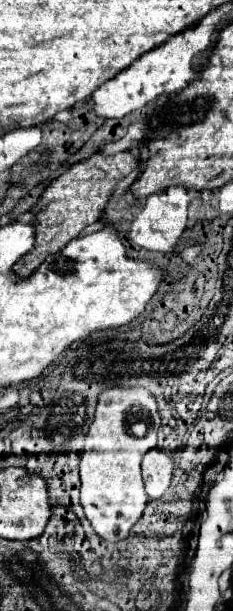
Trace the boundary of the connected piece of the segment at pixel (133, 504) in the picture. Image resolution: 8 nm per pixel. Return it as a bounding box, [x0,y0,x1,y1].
[81,388,161,540]

